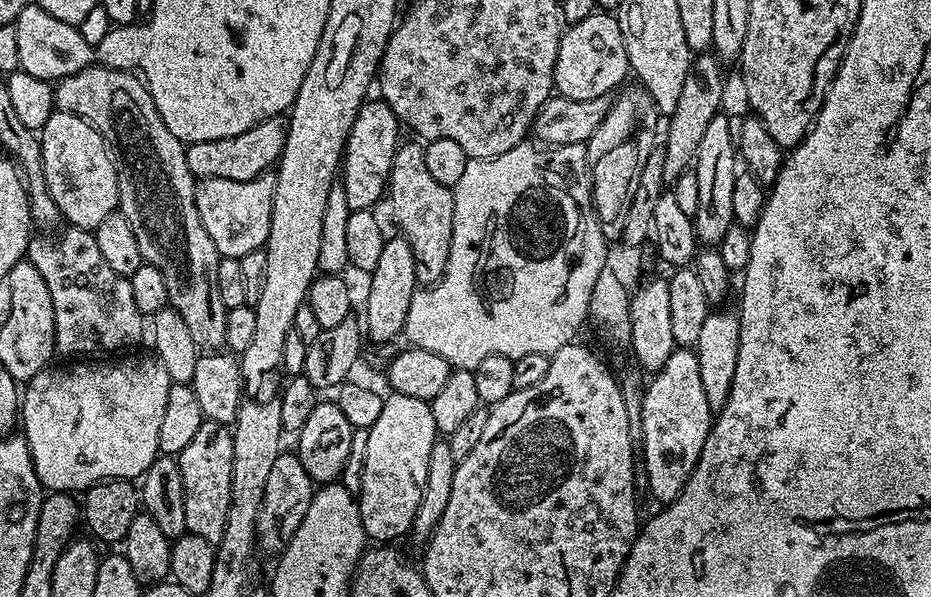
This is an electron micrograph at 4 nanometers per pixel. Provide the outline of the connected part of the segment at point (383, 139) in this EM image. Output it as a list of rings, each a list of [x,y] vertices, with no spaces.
[[[369,98],[364,101],[363,106],[358,110],[358,118],[354,120],[354,126],[348,135],[348,141],[344,147],[344,158],[342,161],[342,183],[346,192],[346,199],[352,210],[372,210],[377,206],[380,195],[385,195],[390,184],[392,175],[392,163],[396,157],[396,149],[401,143],[400,130],[402,123],[395,116],[394,110],[390,108],[384,99]]]

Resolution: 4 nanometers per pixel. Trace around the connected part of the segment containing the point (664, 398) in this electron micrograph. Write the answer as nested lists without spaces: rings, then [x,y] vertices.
[[[677,347],[675,352],[666,358],[666,366],[658,370],[647,381],[642,398],[642,434],[644,435],[642,452],[642,476],[648,479],[648,488],[661,505],[667,506],[682,494],[694,466],[700,461],[702,446],[706,446],[706,438],[712,432],[714,413],[706,402],[706,394],[702,390],[702,378],[698,375],[698,358],[691,347]]]

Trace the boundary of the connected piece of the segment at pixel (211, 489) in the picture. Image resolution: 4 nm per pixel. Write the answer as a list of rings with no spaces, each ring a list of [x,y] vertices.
[[[213,420],[198,426],[190,446],[178,454],[182,486],[186,498],[186,526],[198,538],[206,538],[213,546],[219,545],[226,530],[226,514],[230,510],[230,482],[234,470],[234,442],[232,428]]]

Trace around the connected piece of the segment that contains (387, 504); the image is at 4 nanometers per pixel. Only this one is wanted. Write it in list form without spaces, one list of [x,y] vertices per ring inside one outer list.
[[[397,392],[384,396],[382,412],[368,429],[366,470],[362,470],[362,490],[358,497],[362,526],[369,541],[396,542],[392,540],[411,533],[426,482],[426,466],[430,466],[430,450],[437,443],[429,401]]]

